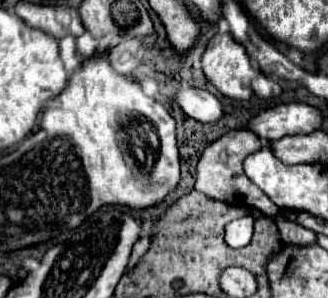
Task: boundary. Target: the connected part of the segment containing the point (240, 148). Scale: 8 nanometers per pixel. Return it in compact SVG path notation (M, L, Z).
M232 130L232 132L224 134L222 138L218 138L216 142L212 142L200 156L198 174L196 174L196 190L204 192L206 196L210 196L214 200L222 200L228 204L246 204L246 206L260 210L262 214L276 216L280 212L280 208L276 208L276 204L268 202L266 194L258 186L254 186L242 170L244 158L248 154L256 152L260 146L262 146L262 140L248 130Z

